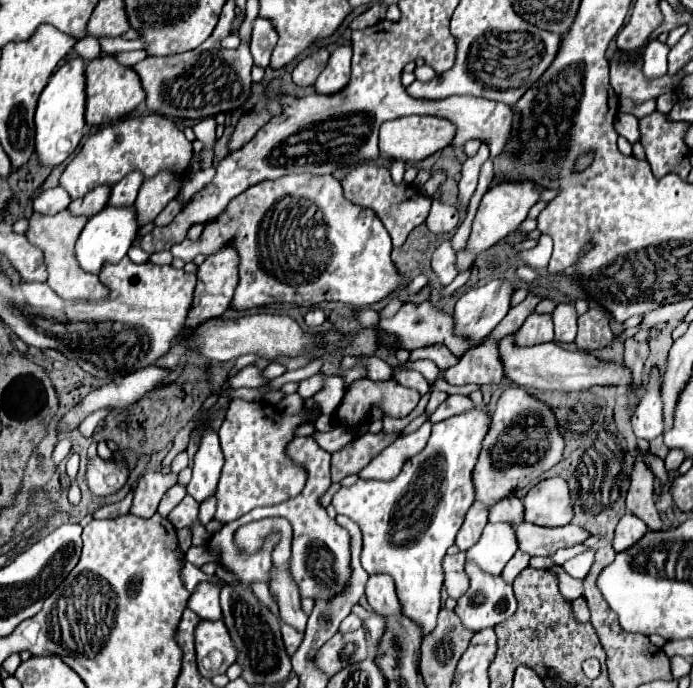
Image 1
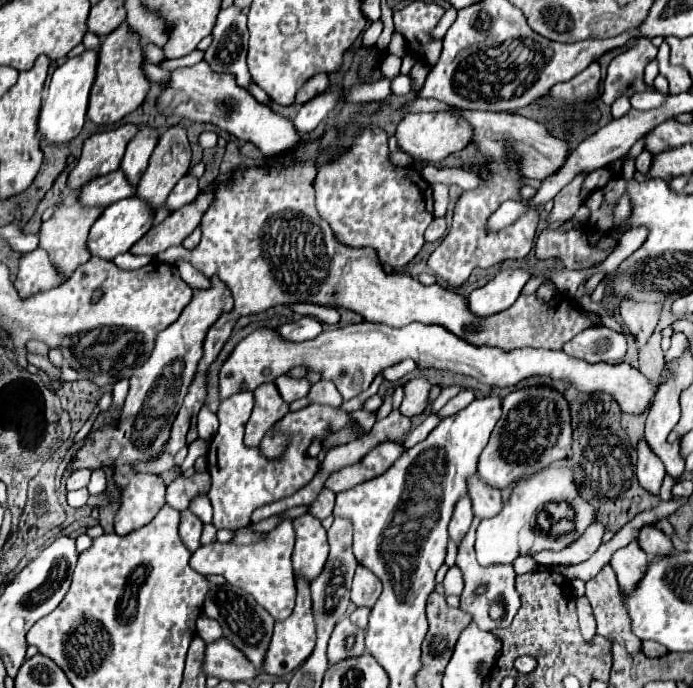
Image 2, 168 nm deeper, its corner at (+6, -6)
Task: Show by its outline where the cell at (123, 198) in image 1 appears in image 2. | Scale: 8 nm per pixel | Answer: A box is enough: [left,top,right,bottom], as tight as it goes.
[121,125,159,187]

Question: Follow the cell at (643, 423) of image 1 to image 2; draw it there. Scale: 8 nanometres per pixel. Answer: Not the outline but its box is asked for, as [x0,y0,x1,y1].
[637,439,665,495]

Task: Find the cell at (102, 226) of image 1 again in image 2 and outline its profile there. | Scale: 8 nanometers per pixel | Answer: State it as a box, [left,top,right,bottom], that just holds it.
[87,197,153,261]

